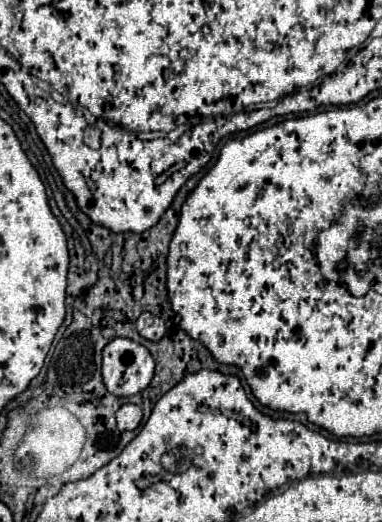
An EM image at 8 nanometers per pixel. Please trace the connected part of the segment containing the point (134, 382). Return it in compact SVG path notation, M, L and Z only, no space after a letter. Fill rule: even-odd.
M113 338L103 348L103 382L119 398L139 394L153 380L153 364L145 346L129 338Z

